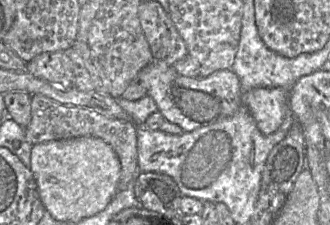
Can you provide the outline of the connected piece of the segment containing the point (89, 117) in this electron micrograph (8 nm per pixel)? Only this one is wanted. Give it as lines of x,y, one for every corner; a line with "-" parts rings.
34,94
31,95
31,120
24,131
26,140
32,145
80,136
94,136
102,139
113,148
120,161
121,172
117,191
127,187
138,169
137,126
132,121
107,117
82,107
66,106
46,96

